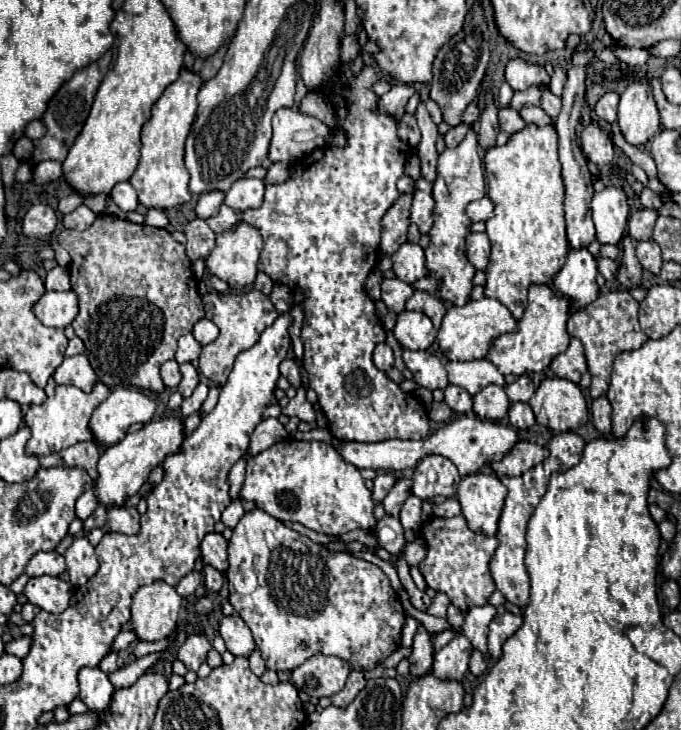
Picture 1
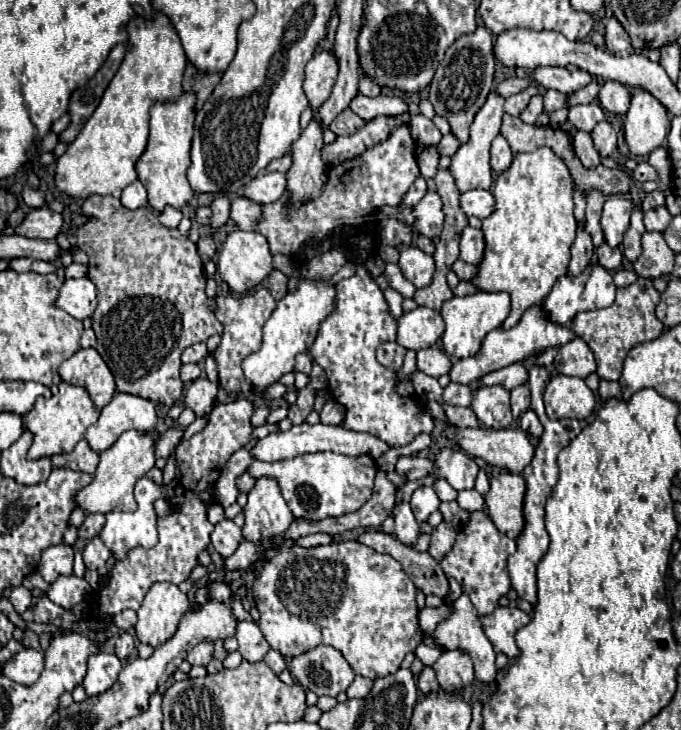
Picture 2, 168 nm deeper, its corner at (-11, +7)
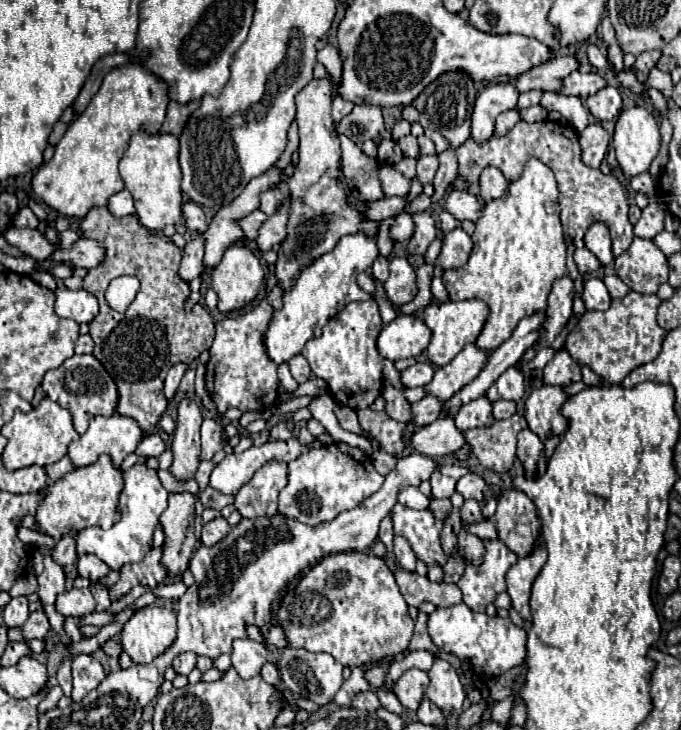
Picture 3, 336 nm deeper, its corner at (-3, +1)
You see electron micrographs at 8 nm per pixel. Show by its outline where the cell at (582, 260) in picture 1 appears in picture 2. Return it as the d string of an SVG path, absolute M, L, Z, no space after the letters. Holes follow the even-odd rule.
M598 263L588 265L580 275L572 277L572 275L564 275L556 281L556 285L552 287L550 295L544 299L544 311L548 313L548 317L560 325L566 325L568 321L574 319L576 313L580 311L592 311L592 309L602 309L612 305L614 301L614 293L616 293L616 285L612 281L612 275L608 269L604 269Z

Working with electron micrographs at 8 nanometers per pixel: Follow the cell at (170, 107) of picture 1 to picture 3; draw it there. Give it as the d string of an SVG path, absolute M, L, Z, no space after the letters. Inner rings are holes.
M138 131L130 139L130 147L120 159L120 175L126 189L134 197L138 221L148 231L162 231L166 225L182 219L182 173L178 165L178 139L174 135L148 135L144 131Z

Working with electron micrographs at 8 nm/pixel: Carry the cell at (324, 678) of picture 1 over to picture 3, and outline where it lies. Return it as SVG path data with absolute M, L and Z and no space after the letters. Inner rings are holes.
M286 647L280 655L278 661L278 669L280 669L280 677L286 683L286 687L298 695L298 697L306 697L310 701L316 701L320 705L328 705L336 691L342 685L342 665L328 653L310 653L306 649L292 649Z

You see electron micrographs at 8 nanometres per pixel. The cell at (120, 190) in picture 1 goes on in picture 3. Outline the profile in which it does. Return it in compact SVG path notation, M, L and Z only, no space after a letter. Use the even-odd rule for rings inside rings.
M122 189L118 193L114 193L110 199L108 199L108 211L114 215L114 217L126 217L126 215L134 215L134 201L132 201L132 195L130 191Z

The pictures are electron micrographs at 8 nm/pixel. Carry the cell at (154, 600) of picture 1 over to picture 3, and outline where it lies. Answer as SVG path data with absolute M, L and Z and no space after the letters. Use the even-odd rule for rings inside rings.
M142 607L124 625L120 641L132 663L150 663L176 639L176 613L172 607Z

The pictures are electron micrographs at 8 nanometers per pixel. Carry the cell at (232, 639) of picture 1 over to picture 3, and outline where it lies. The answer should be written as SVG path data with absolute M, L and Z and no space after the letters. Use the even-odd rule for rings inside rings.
M236 639L232 651L232 667L242 679L252 679L268 663L268 649L252 639Z

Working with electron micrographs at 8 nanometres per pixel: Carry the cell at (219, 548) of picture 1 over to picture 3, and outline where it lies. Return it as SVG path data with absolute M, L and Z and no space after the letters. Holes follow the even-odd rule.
M216 517L204 525L200 541L202 541L202 545L212 547L212 543L218 543L220 539L224 539L224 535L228 535L228 531L230 531L228 521L224 517Z

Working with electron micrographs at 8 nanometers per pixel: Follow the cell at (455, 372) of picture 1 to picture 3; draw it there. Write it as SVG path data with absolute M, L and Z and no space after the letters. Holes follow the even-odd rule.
M510 367L508 371L504 371L500 375L500 379L486 391L486 397L490 401L520 401L526 393L526 383L524 383L524 375L520 369Z

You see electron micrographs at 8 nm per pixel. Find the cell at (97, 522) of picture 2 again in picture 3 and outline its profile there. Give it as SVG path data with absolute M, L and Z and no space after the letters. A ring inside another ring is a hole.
M66 535L60 539L60 543L54 547L52 551L52 559L60 565L60 567L66 567L66 565L74 565L76 563L76 545L72 543L72 535Z

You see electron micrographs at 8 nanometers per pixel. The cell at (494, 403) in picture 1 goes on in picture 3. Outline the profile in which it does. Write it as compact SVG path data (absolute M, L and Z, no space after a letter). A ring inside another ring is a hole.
M480 397L480 399L474 399L472 403L466 403L456 413L454 423L460 431L468 431L468 429L474 429L474 427L486 427L486 425L494 423L492 403L486 397Z

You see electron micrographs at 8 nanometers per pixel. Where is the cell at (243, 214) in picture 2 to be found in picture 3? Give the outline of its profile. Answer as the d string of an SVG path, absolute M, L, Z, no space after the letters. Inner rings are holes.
M256 209L256 211L252 211L248 217L244 217L242 221L240 221L240 227L242 227L242 231L244 231L244 235L248 237L248 239L256 239L256 235L258 235L258 229L262 227L262 223L268 219L268 215L264 215L260 209Z

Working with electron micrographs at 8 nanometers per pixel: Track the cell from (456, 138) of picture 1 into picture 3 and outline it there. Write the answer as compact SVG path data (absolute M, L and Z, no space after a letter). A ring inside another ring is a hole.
M424 155L418 159L416 163L416 177L422 185L432 183L434 175L436 175L436 167L438 167L438 155Z

